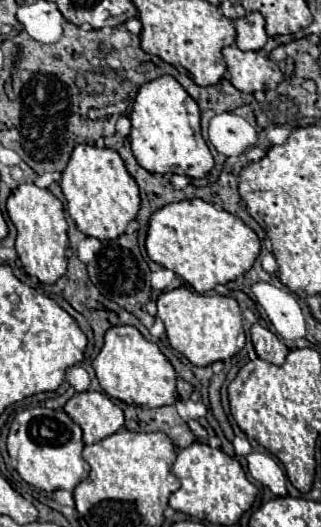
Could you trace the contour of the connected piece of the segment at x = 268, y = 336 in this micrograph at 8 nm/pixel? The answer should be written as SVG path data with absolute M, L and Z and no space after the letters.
M253 324L251 340L253 340L255 352L261 360L271 362L275 366L281 366L285 362L285 356L289 354L289 348L269 328L265 328L261 324Z

